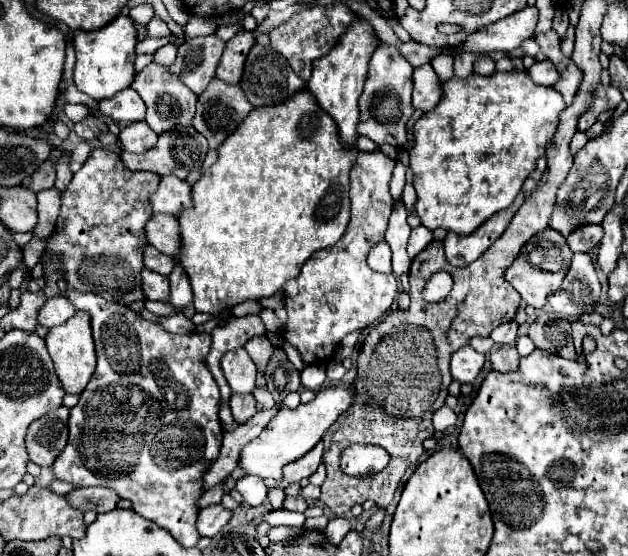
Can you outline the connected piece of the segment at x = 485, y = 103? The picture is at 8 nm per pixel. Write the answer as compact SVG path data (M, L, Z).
M514 70L510 74L504 74L504 72L494 72L490 76L478 76L478 74L470 74L468 78L450 78L448 82L442 82L442 100L436 104L434 110L426 112L412 128L412 134L414 134L414 142L410 146L410 168L414 172L414 188L416 188L416 194L418 194L418 200L414 204L414 214L418 214L420 218L420 224L426 226L428 230L436 230L436 228L442 228L446 232L454 232L454 234L470 234L474 232L480 224L484 224L492 214L508 208L516 194L520 192L524 180L528 178L528 174L536 168L536 160L540 156L544 156L546 152L546 146L548 146L548 140L552 140L552 132L556 132L556 116L558 112L562 112L566 108L560 92L556 92L554 88L544 88L544 86L538 86L530 80L530 76L526 74L526 70Z

